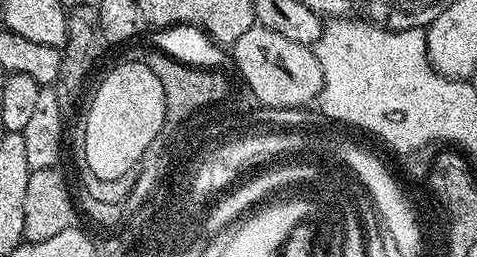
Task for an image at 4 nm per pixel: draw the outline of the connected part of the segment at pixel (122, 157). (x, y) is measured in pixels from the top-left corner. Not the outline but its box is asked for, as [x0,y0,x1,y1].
[80,62,166,180]

